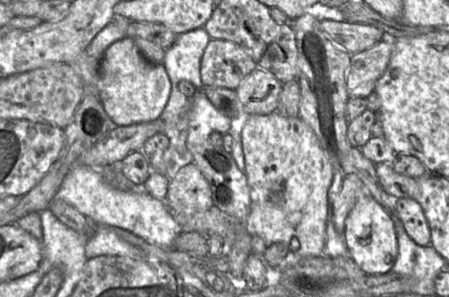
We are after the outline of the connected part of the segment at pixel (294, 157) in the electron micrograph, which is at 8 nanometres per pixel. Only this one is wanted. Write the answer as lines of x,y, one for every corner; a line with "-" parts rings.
279,112
245,116
242,128
245,174
251,194
251,210
244,225
249,234
260,238
266,246
283,243
303,258
323,255
326,243
328,189
334,168
312,128
300,117
285,117

